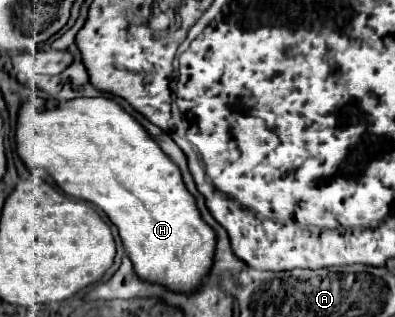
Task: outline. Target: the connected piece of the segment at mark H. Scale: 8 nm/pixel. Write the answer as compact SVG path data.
M102 96L74 98L54 110L34 112L26 100L18 110L16 152L30 170L44 168L62 192L92 202L104 210L110 222L118 228L124 248L142 278L166 282L168 288L178 292L194 290L196 282L202 282L210 268L210 254L214 254L214 230L200 218L194 196L186 190L178 166L148 136L144 126L124 112L120 104Z

